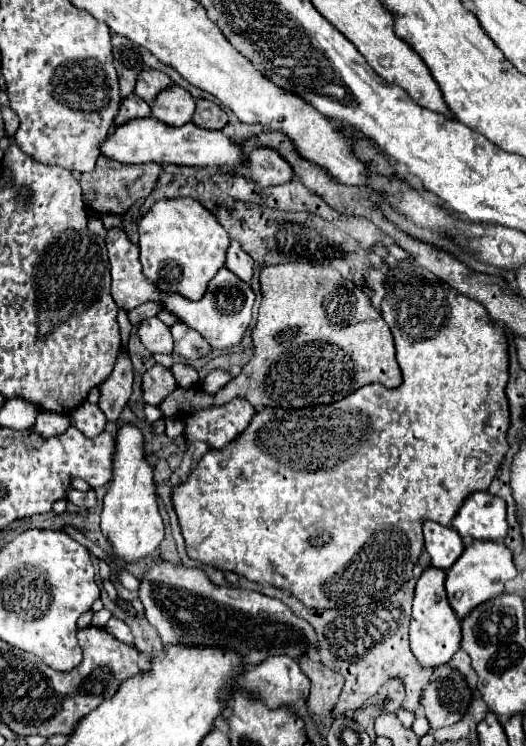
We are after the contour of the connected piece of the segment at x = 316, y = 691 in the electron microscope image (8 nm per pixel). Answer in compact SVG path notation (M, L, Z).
M305 657L297 659L299 667L303 669L303 673L311 679L311 693L307 697L307 707L309 713L313 717L313 721L319 725L321 719L329 717L341 687L343 687L343 677L337 671L327 669L323 663Z

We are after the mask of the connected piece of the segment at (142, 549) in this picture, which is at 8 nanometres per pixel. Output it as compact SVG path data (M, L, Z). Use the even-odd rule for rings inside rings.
M121 425L115 435L113 449L113 477L103 499L101 531L113 545L115 553L125 561L149 557L163 541L163 519L157 507L157 493L153 483L153 467L147 461L143 433L135 425Z

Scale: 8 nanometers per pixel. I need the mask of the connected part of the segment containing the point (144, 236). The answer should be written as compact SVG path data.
M191 197L161 199L139 221L139 249L143 273L165 293L179 293L191 301L205 295L207 283L225 265L229 235L199 201Z

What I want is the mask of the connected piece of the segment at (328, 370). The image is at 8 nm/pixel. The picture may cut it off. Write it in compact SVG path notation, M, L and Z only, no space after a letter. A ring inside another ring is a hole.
M281 263L271 265L261 271L261 307L259 317L253 327L253 347L255 355L253 359L241 369L241 373L231 379L217 395L207 395L197 387L177 387L159 407L165 413L165 417L173 417L175 413L185 411L199 411L217 405L229 403L235 397L247 399L253 407L309 407L319 403L333 403L355 389L369 385L369 383L381 383L385 387L399 387L403 377L401 369L395 359L395 345L393 335L383 321L381 313L377 313L369 301L369 297L351 281L341 277L331 267L321 265L309 265L309 263Z

